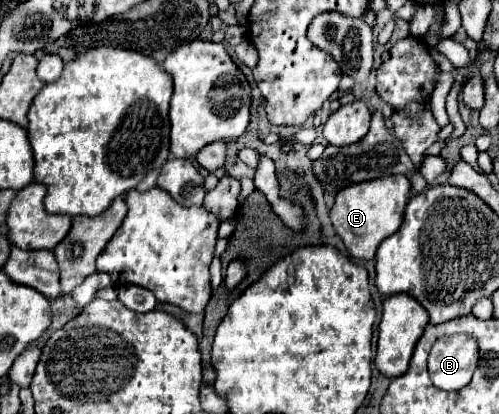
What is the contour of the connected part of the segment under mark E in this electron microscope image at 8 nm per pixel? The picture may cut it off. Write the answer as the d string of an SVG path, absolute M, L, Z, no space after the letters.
M393 175L365 181L361 185L349 185L335 195L331 223L353 259L373 259L379 243L401 227L403 211L409 201L409 185L405 175Z

